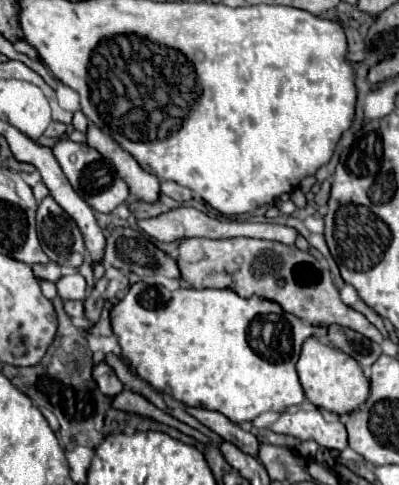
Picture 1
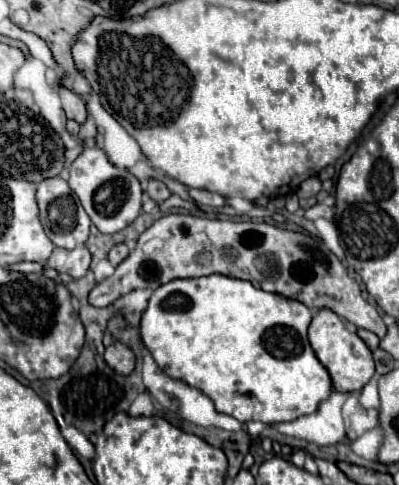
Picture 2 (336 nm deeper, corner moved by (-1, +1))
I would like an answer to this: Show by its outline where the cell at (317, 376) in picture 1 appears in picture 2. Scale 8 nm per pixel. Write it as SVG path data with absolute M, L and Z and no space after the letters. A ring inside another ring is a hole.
M319 310L319 314L311 320L311 326L308 328L308 340L319 362L327 368L333 380L333 388L337 392L359 392L375 374L371 350L365 346L365 342L355 332L345 330L341 318L335 312Z

